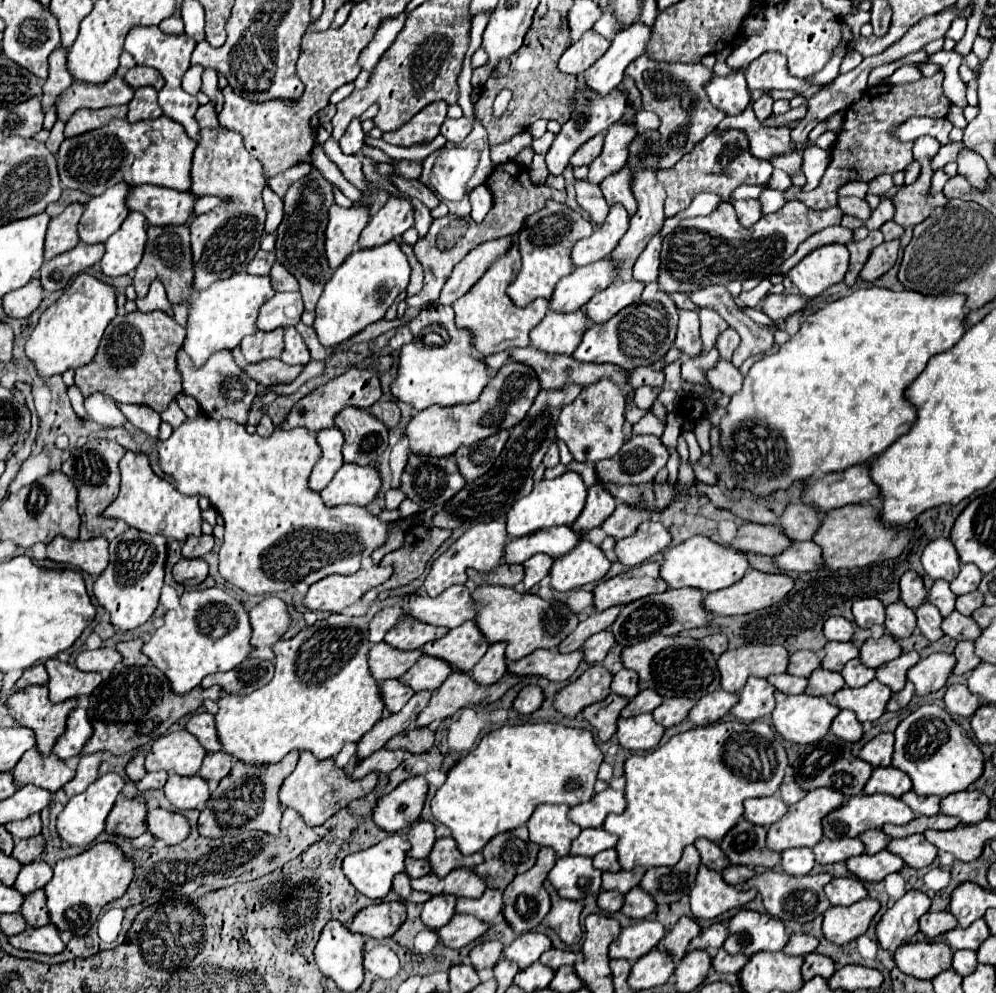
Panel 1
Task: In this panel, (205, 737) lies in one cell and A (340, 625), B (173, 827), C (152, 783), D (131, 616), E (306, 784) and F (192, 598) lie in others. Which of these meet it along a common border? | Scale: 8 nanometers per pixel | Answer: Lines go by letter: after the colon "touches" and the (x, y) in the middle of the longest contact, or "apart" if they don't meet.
A: touches (217, 734)
B: apart
C: apart
D: apart
E: apart
F: apart

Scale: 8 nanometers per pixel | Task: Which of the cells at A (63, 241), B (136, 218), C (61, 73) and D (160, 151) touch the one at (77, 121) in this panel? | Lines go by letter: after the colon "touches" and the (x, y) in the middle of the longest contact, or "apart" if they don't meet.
A: apart
B: apart
C: apart
D: touches (97, 128)

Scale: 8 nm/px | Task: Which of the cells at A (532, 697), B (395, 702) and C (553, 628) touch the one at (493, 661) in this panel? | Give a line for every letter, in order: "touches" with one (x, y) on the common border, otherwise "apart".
A: apart
B: apart
C: touches (505, 648)

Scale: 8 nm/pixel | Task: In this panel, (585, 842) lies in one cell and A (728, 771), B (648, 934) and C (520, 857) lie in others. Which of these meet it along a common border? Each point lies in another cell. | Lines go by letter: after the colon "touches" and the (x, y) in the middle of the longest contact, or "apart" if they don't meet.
A: touches (612, 833)
B: apart
C: apart

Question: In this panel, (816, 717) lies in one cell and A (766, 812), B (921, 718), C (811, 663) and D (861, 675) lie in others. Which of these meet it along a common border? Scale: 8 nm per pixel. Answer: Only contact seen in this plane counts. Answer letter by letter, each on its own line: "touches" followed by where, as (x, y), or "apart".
A: apart
B: apart
C: apart
D: apart

